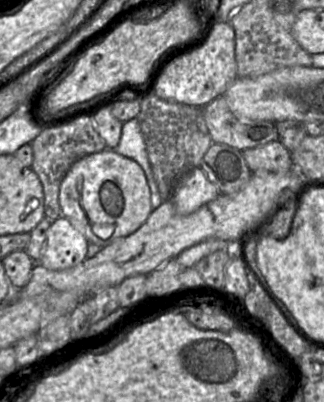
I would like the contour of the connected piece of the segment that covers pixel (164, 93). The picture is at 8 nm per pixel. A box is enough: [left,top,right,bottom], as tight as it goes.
[155,22,237,107]

